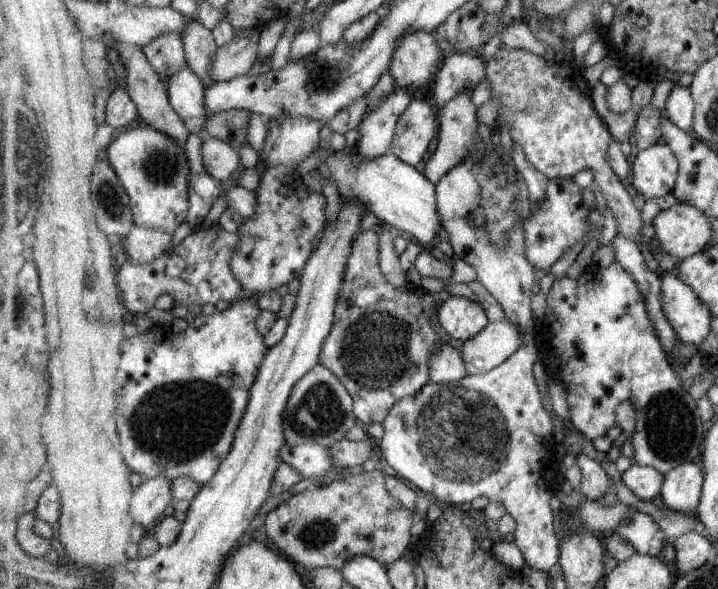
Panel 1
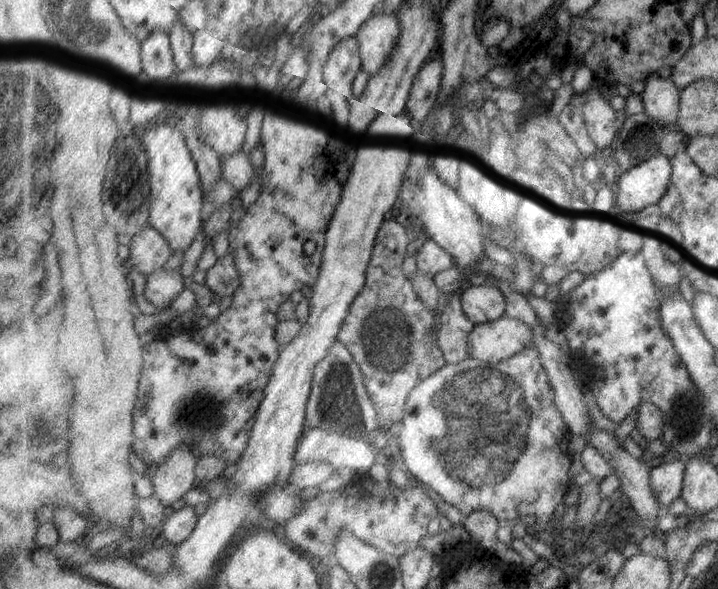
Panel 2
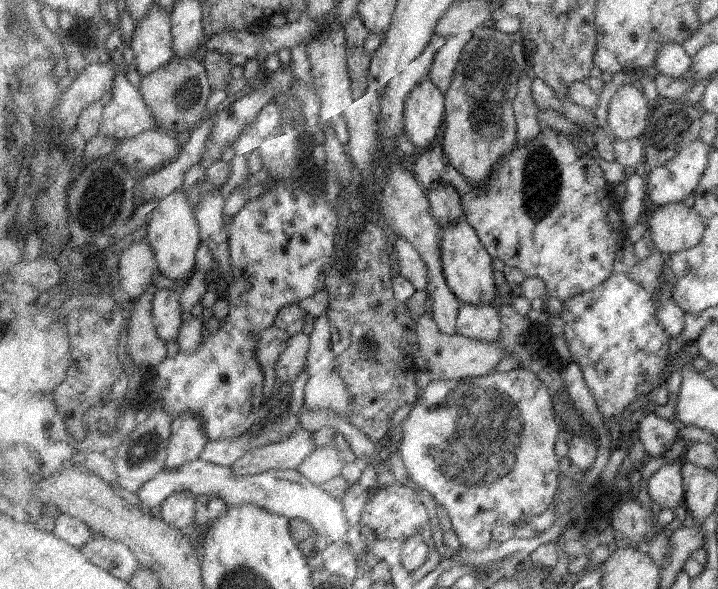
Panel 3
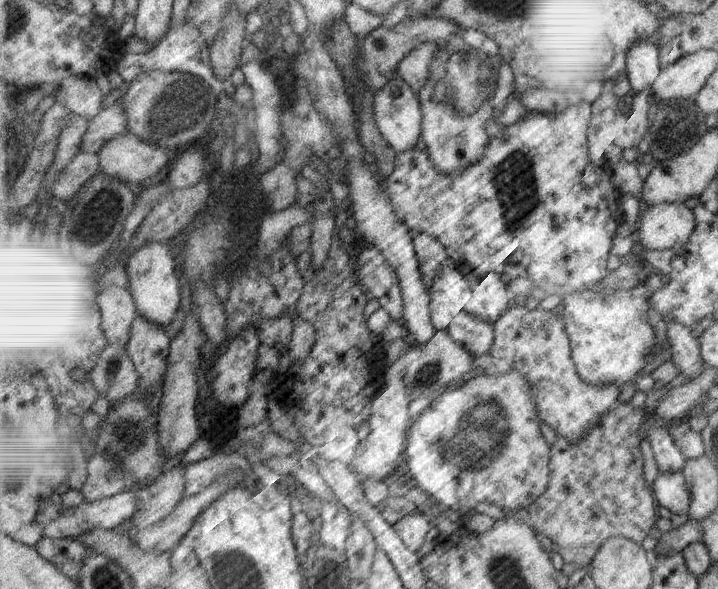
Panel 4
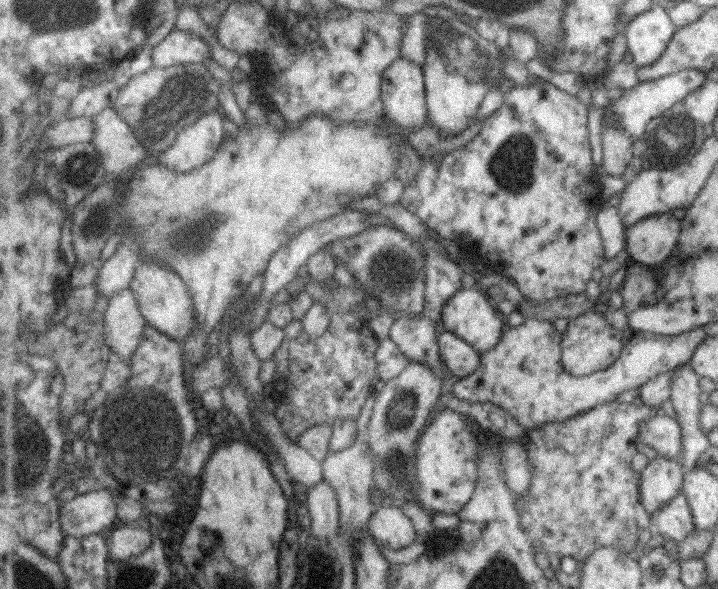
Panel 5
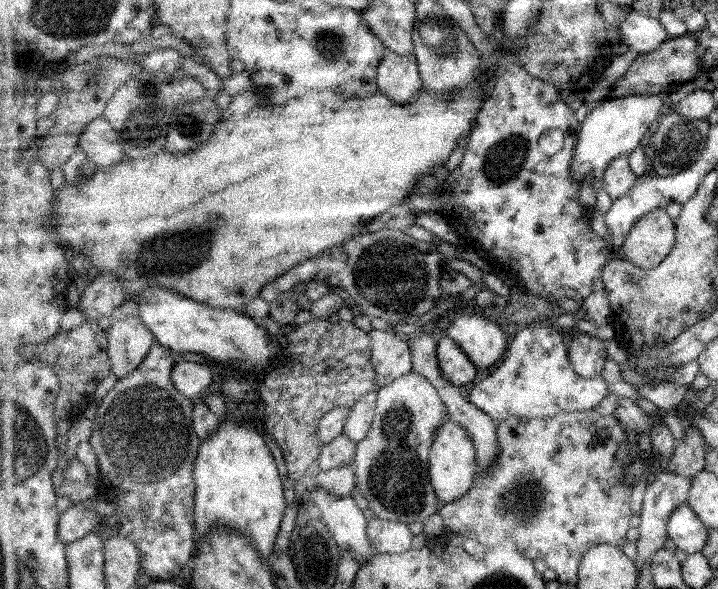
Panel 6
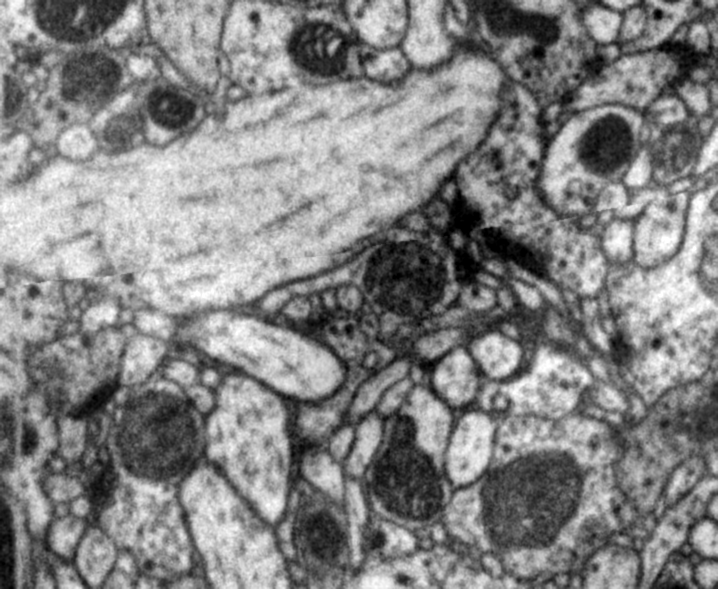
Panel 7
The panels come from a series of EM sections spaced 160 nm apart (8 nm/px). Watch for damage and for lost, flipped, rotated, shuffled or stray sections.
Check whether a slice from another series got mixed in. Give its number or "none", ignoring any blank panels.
none

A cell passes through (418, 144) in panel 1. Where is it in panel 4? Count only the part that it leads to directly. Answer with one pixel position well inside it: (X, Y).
(398, 110)

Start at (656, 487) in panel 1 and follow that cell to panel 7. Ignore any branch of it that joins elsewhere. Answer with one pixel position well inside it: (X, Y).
(711, 542)

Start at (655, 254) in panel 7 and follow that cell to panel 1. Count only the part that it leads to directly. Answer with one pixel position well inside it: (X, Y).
(684, 231)

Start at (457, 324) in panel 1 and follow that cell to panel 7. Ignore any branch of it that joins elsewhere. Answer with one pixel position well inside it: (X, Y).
(458, 378)

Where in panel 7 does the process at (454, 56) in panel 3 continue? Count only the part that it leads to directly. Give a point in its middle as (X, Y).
(378, 8)

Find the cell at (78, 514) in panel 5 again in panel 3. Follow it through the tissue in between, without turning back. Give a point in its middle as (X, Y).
(287, 493)

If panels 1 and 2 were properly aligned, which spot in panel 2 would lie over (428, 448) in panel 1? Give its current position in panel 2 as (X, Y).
(444, 440)

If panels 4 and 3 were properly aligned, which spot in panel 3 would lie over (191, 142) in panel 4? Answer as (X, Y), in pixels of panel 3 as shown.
(190, 136)

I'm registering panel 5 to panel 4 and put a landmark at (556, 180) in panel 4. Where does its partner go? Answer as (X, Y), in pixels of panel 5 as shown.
(566, 169)

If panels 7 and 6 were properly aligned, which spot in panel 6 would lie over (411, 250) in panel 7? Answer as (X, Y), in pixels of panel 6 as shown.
(401, 251)

